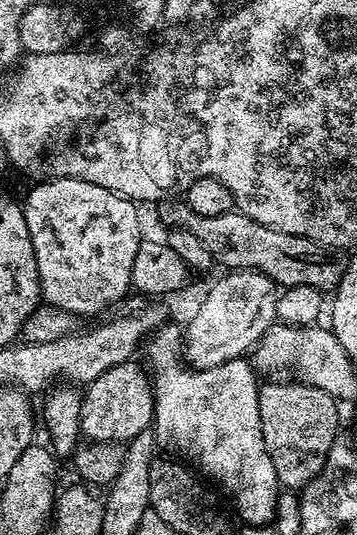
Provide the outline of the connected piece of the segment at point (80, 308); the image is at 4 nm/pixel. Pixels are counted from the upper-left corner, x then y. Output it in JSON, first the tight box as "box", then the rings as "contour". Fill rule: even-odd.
{"box":[22,178,142,316],"contour":[[[50,178],[33,186],[36,187],[22,198],[22,209],[34,248],[43,301],[73,316],[100,314],[115,302],[123,303],[132,290],[134,256],[138,256],[142,241],[137,203],[77,178]]]}

